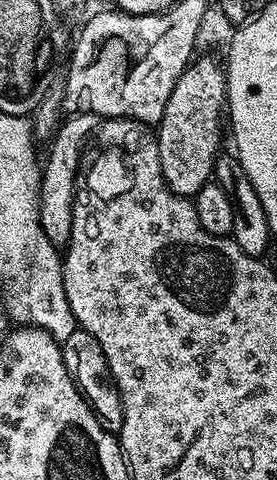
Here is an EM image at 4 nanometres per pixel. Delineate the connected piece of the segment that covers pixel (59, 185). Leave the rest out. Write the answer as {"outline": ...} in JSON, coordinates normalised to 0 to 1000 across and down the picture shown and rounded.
{"outline":[[[321,231],[249,238],[213,258],[188,292],[177,296],[181,321],[162,321],[159,342],[148,346],[152,388],[137,417],[137,463],[173,485],[184,506],[199,515],[231,515],[253,504],[260,481],[260,440],[267,438],[267,398],[289,377],[282,342],[296,335],[296,308],[310,292],[329,292],[332,279],[361,258],[354,238]]]}

